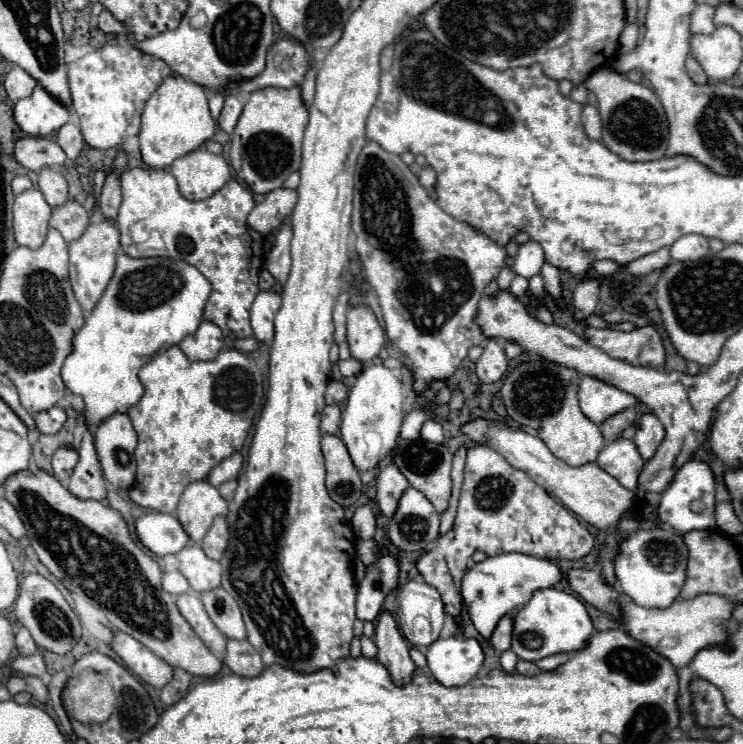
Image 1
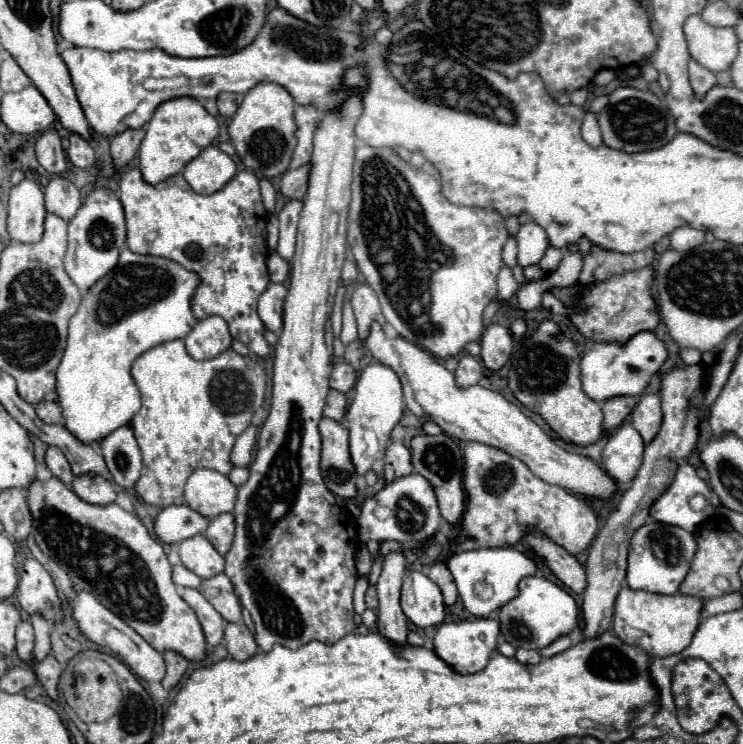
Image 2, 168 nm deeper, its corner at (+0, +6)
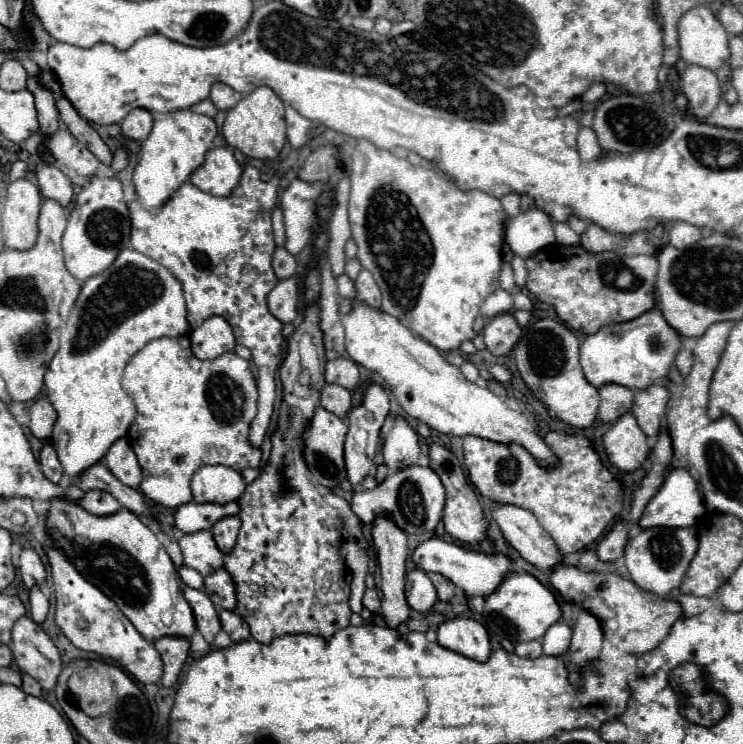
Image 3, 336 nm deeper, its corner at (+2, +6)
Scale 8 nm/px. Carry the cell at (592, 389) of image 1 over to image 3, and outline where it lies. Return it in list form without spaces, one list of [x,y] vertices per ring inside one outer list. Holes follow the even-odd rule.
[[[654,309],[638,317],[636,321],[606,325],[598,333],[588,335],[580,345],[580,365],[584,369],[586,381],[596,389],[616,383],[634,391],[642,391],[668,373],[680,341],[682,339],[678,337],[678,333],[674,333],[660,311]]]

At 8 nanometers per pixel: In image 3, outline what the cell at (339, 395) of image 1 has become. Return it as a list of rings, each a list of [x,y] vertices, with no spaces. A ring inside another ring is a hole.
[[[340,357],[340,359],[326,363],[326,383],[336,383],[336,385],[352,391],[358,383],[358,377],[360,377],[360,373],[352,359]]]

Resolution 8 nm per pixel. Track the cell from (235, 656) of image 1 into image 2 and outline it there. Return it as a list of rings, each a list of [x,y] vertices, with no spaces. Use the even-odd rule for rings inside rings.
[[[228,623],[224,631],[224,643],[228,653],[238,661],[246,661],[258,651],[254,637],[244,623]]]

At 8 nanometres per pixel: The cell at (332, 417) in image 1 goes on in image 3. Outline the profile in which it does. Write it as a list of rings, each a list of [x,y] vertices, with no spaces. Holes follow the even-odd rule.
[[[326,385],[320,397],[320,405],[338,417],[344,417],[350,409],[350,391],[340,385]]]

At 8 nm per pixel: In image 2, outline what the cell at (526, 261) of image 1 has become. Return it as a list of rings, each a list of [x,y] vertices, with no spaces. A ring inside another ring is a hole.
[[[534,221],[520,225],[516,241],[518,241],[518,265],[522,265],[522,267],[538,265],[538,261],[544,257],[548,245],[550,245],[548,235]]]

